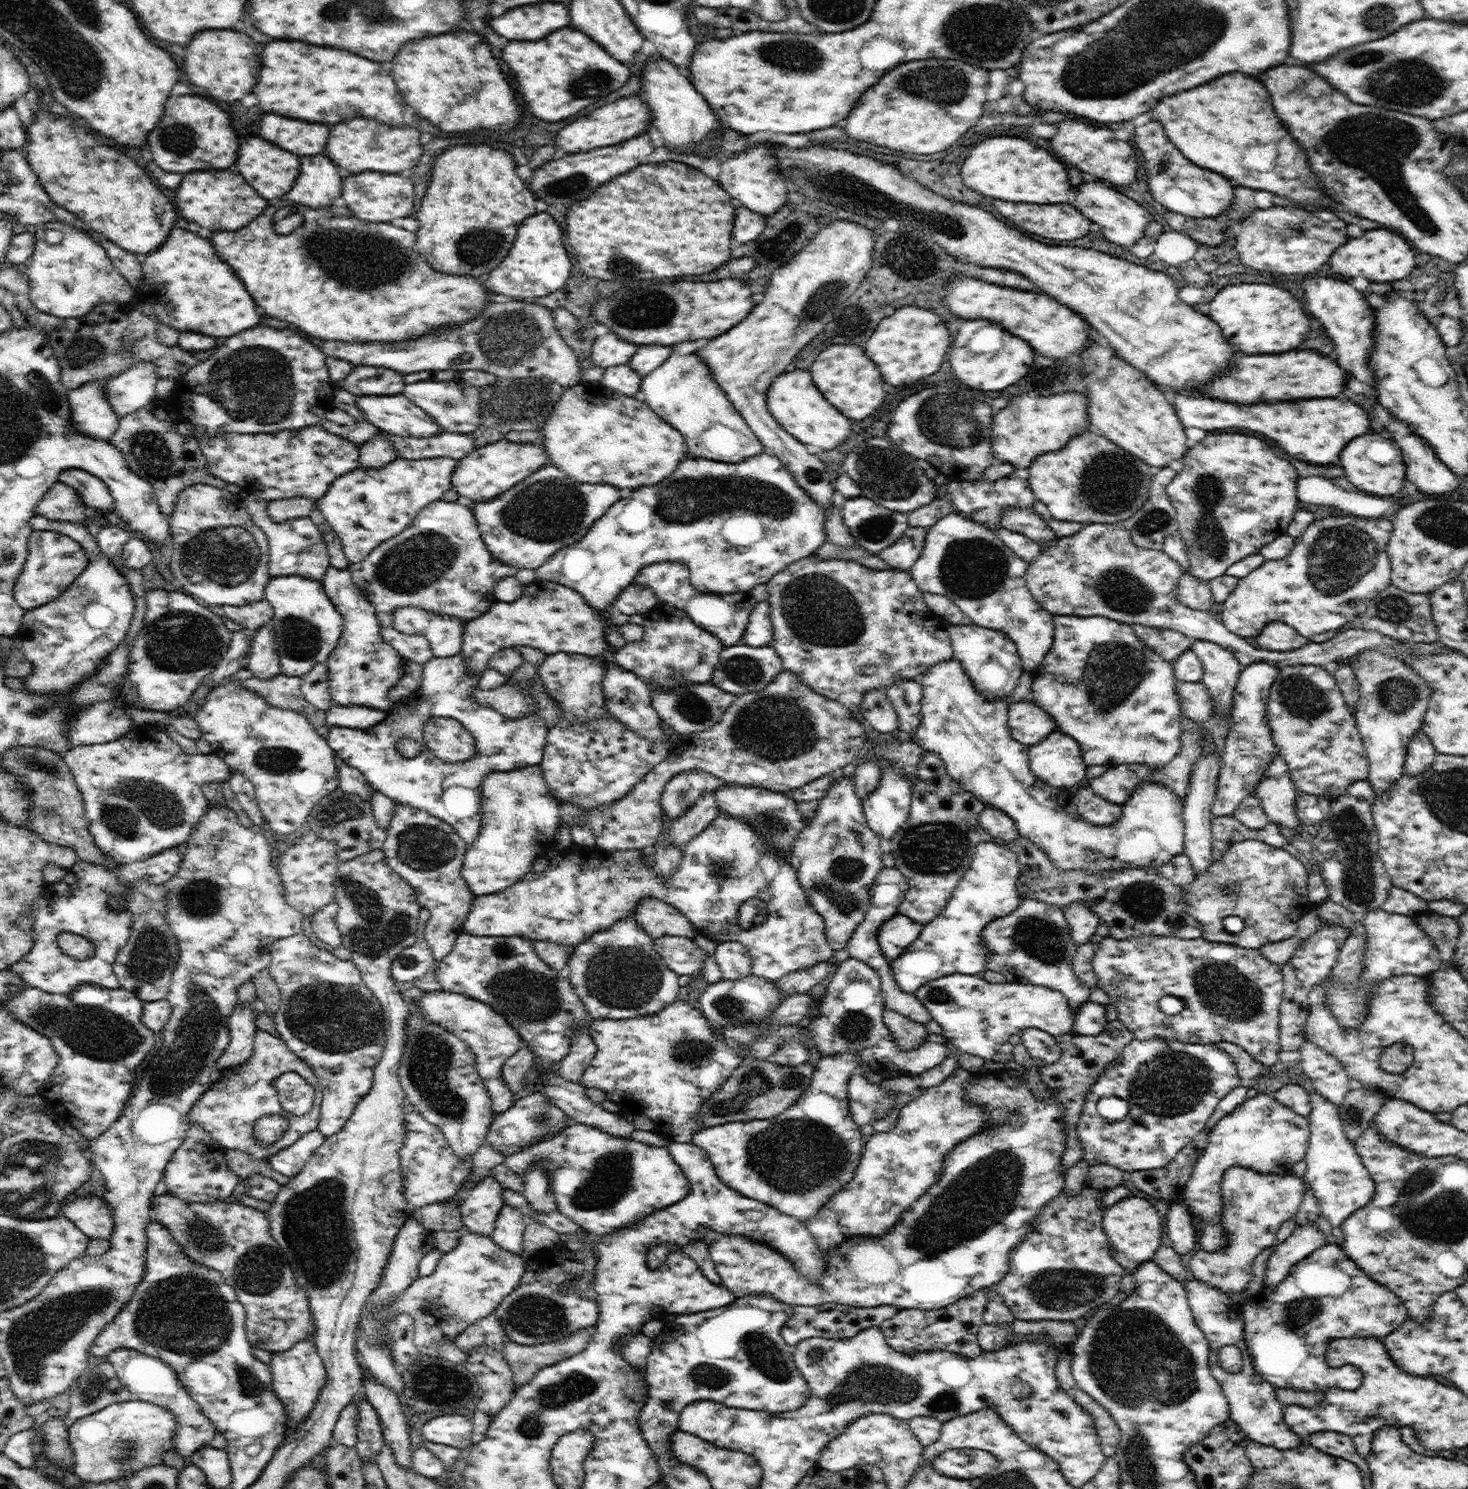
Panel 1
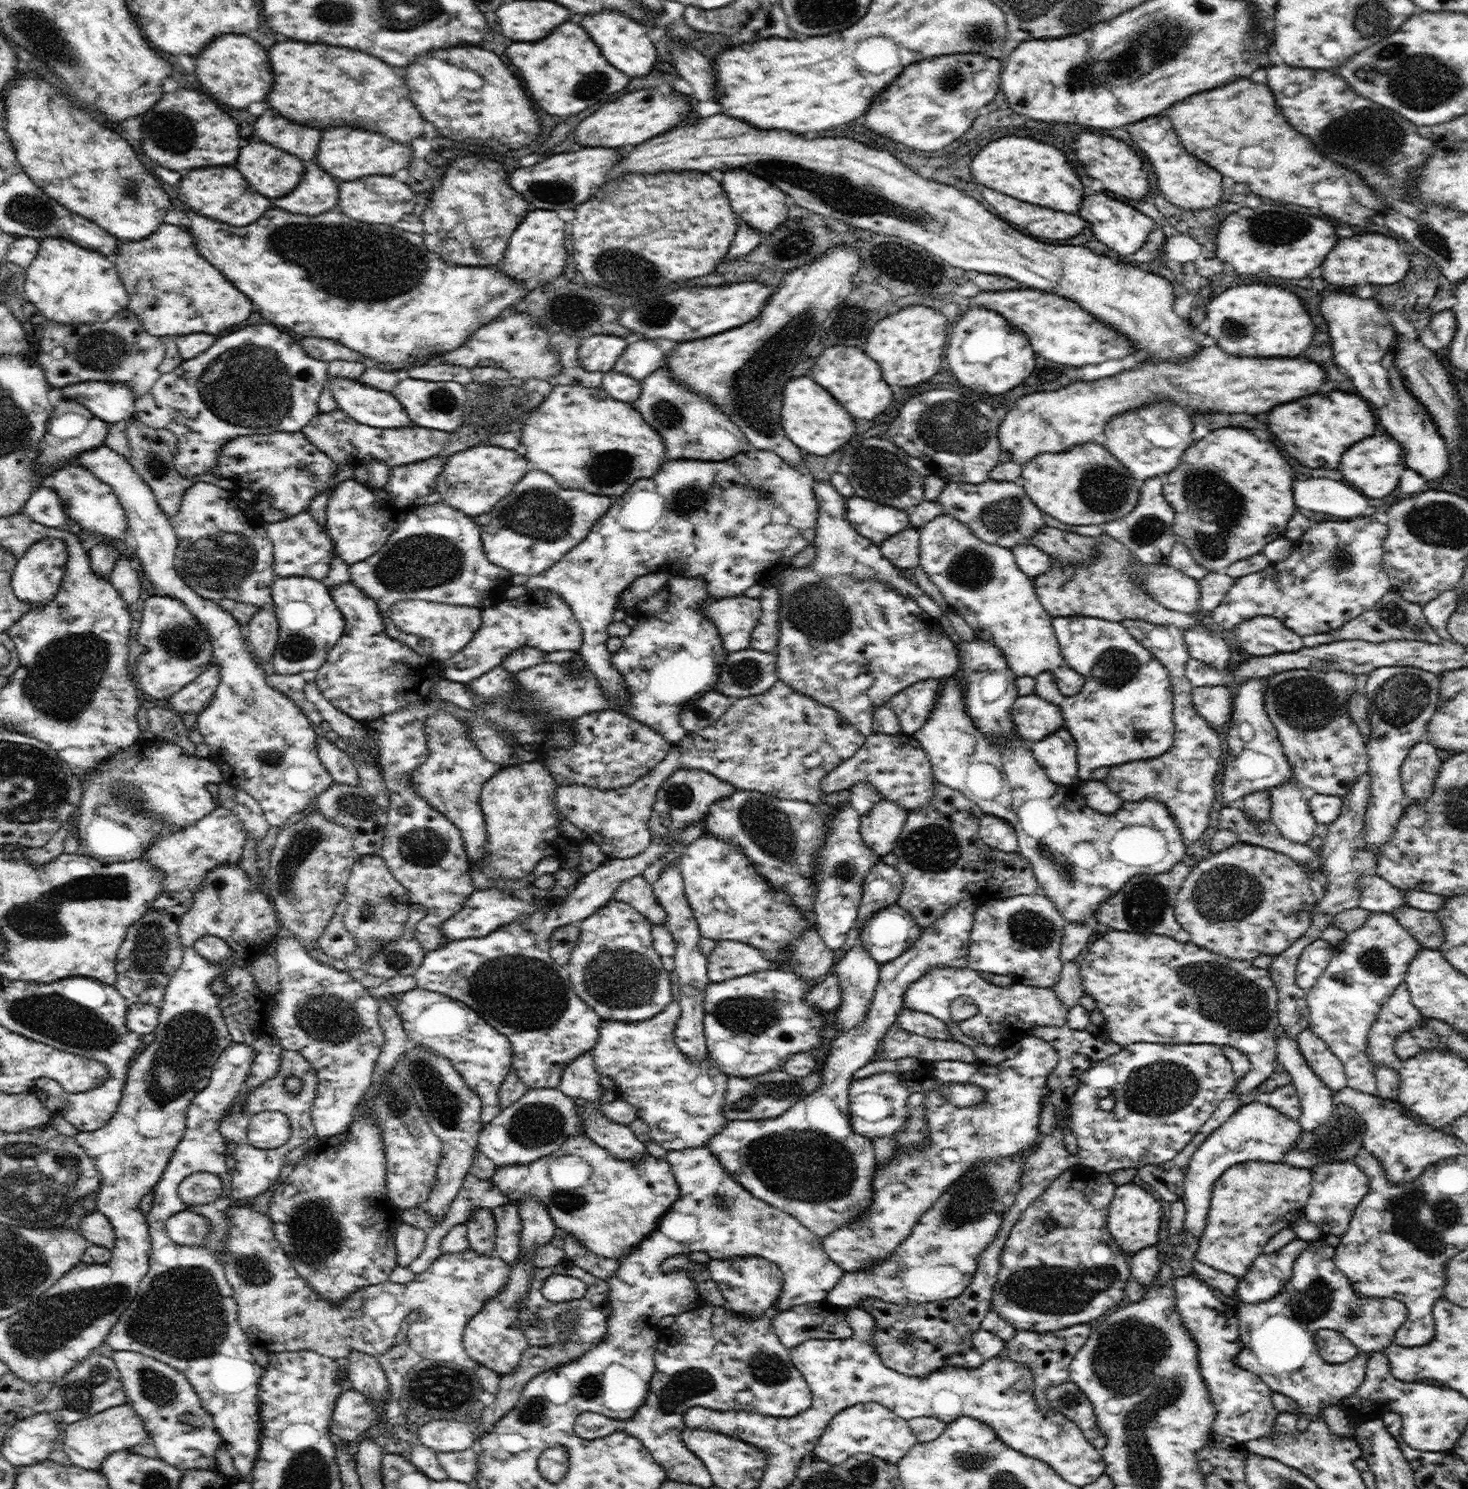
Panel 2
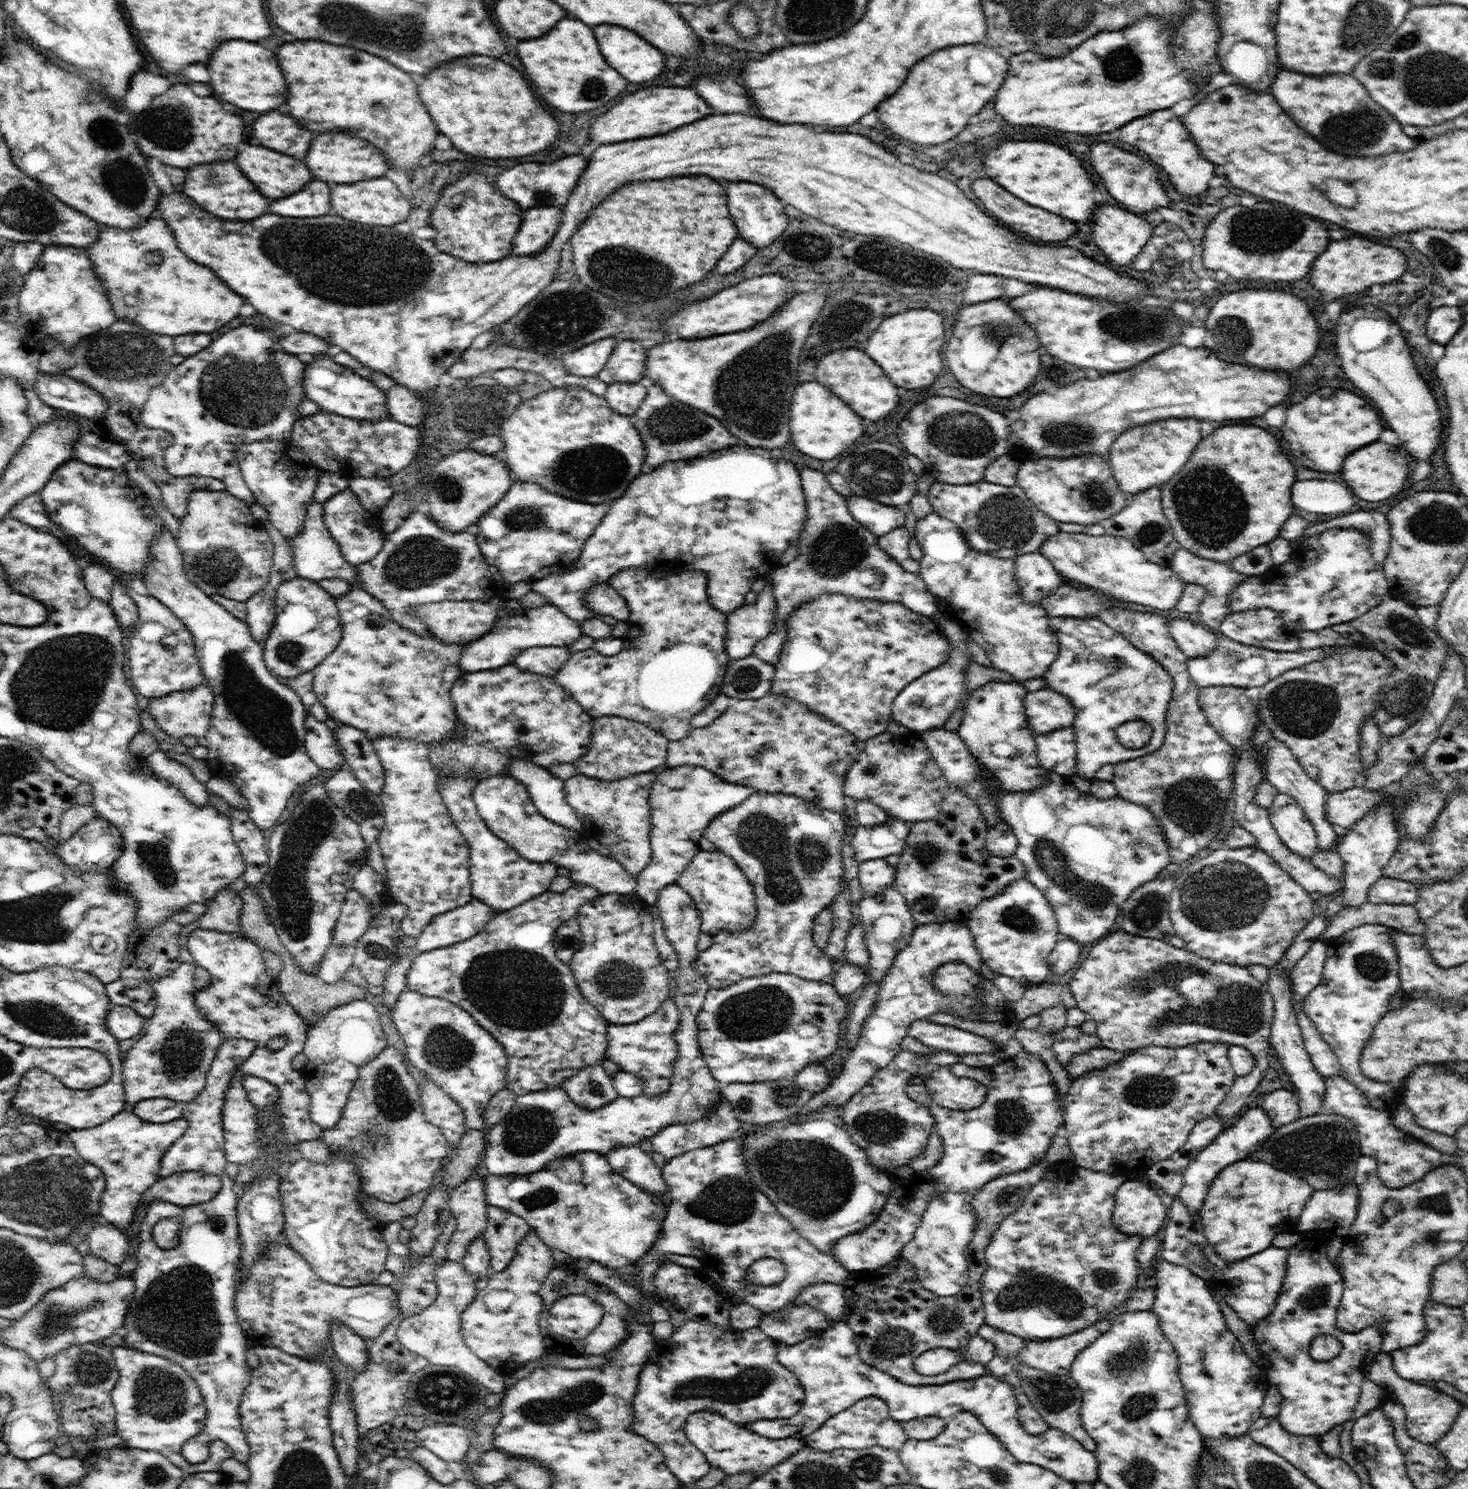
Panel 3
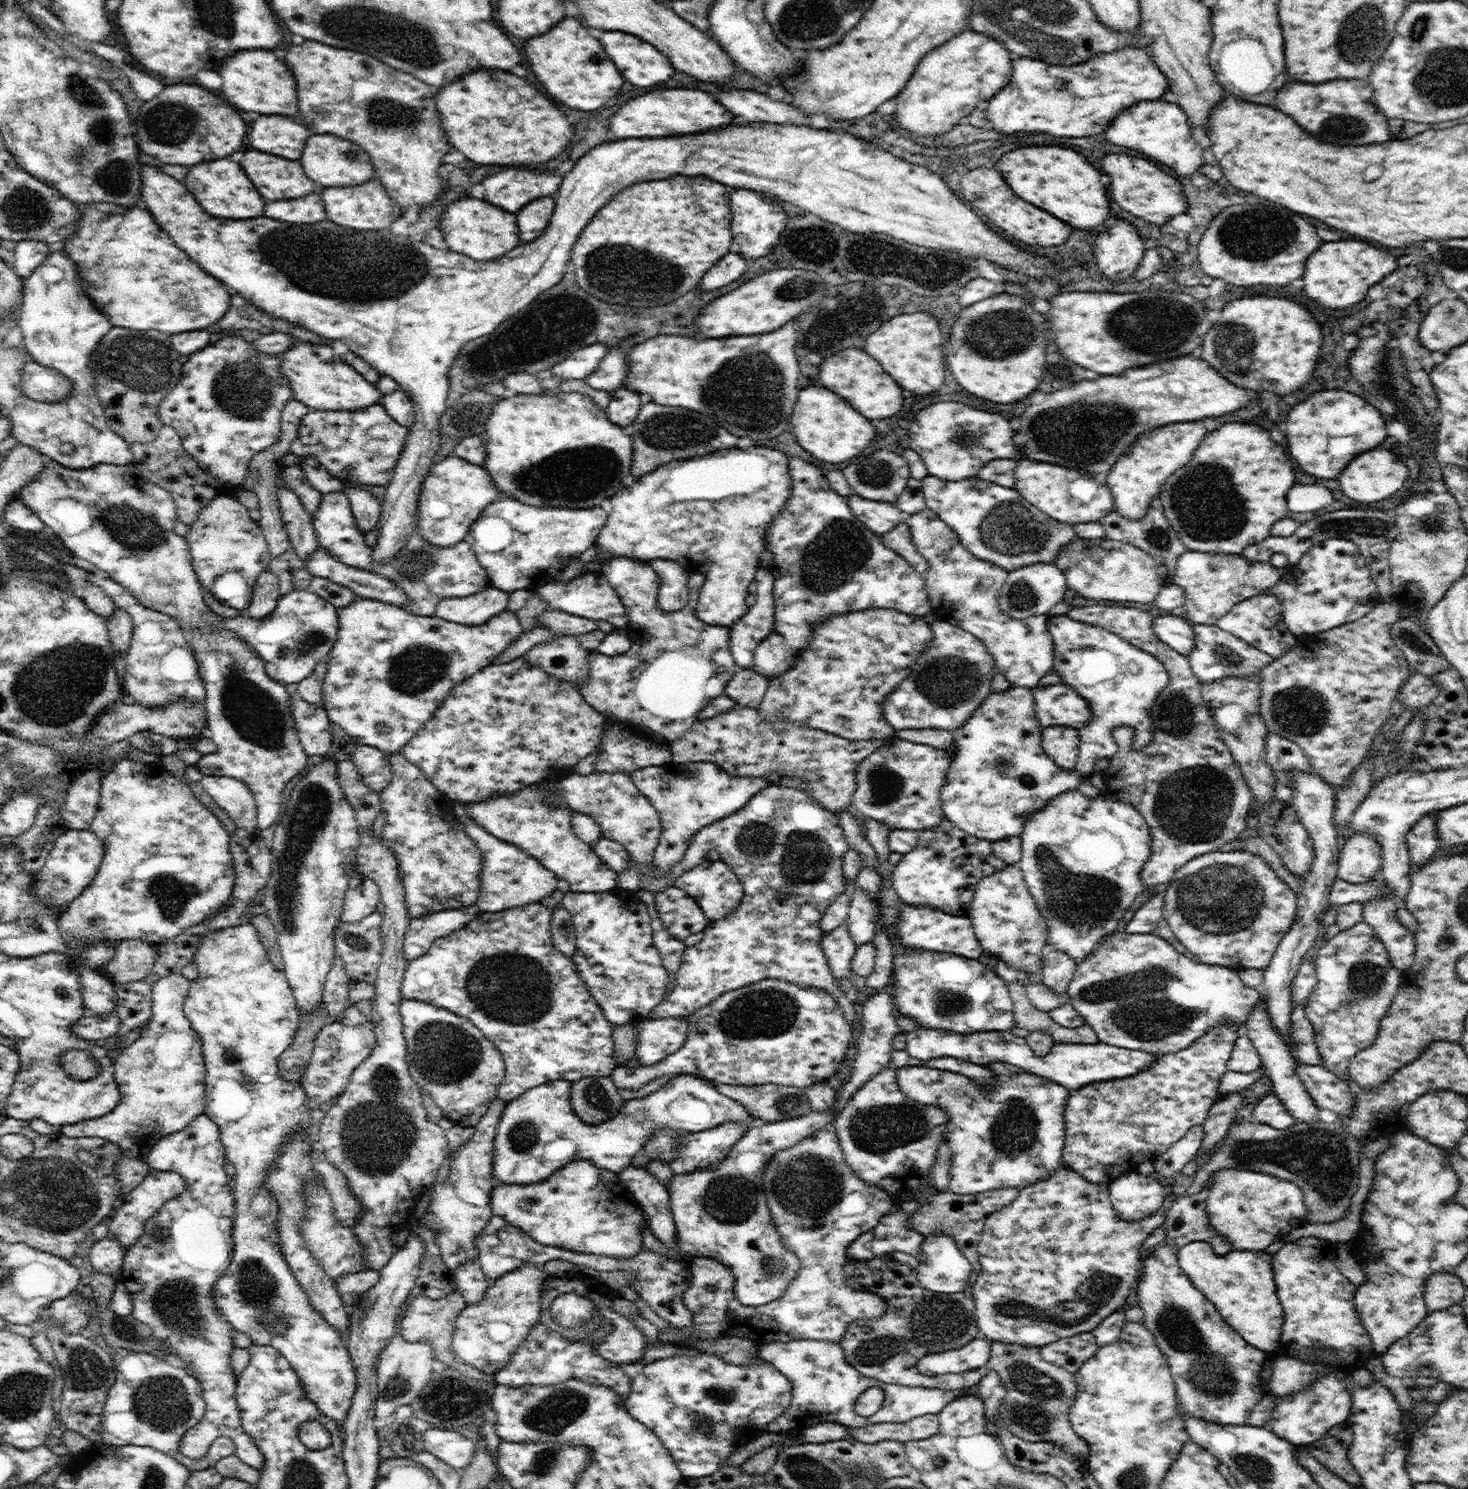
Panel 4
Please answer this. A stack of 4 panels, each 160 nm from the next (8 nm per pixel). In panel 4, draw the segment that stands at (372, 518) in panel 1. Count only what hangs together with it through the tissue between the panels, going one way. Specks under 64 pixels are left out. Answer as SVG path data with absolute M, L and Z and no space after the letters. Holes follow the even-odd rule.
M343 491L322 495L320 507L313 516L313 525L320 548L328 550L348 566L370 570L372 548L366 544L365 534L358 530L350 502Z

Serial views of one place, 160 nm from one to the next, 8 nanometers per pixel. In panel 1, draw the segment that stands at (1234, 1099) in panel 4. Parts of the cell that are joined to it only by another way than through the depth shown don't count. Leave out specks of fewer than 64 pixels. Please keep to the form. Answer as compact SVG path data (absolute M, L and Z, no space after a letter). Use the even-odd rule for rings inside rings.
M1108 934L1099 942L1099 947L1092 959L1092 970L1098 980L1097 987L1102 989L1110 998L1110 1004L1114 1005L1118 1012L1117 1020L1126 1026L1126 1030L1132 1031L1136 1039L1145 1041L1148 1039L1176 1039L1185 1043L1219 1043L1222 1041L1233 1042L1235 1045L1246 1049L1256 1060L1262 1062L1266 1070L1279 1062L1281 1046L1279 1045L1279 1015L1280 1005L1284 994L1284 982L1282 978L1282 968L1278 964L1272 964L1262 956L1260 950L1244 950L1236 945L1227 945L1223 942L1210 942L1204 937L1186 940L1174 936L1146 936L1118 939ZM1164 996L1178 996L1183 1002L1182 1013L1168 1017L1159 1007L1159 1000Z

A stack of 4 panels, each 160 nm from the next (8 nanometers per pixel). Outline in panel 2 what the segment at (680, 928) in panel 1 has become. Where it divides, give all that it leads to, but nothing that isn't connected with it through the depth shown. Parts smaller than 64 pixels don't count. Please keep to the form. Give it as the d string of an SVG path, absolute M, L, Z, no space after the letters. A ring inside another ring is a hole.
M642 875L628 878L619 884L615 890L614 899L616 898L622 902L630 903L630 906L643 914L652 924L665 924L666 911L653 893L653 886L648 884Z

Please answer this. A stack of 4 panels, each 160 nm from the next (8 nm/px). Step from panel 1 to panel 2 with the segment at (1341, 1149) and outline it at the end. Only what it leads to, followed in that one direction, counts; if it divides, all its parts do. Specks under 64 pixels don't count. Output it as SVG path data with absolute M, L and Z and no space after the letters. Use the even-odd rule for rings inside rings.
M1279 1030L1277 1037L1277 1060L1284 1065L1286 1072L1292 1077L1292 1084L1296 1088L1301 1102L1301 1115L1298 1118L1303 1130L1314 1130L1324 1124L1336 1107L1333 1091L1318 1078L1318 1075L1308 1066L1306 1059L1300 1052L1299 1044L1293 1038L1288 1038L1285 1032ZM1355 1160L1324 1161L1318 1163L1311 1171L1313 1189L1303 1214L1320 1228L1322 1235L1341 1237L1348 1231L1355 1208L1369 1193L1368 1177Z

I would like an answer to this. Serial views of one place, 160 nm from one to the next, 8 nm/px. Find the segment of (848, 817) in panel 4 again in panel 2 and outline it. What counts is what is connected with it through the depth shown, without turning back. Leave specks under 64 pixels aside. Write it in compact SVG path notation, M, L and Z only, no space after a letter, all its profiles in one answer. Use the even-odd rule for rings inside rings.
M881 860L874 864L864 879L862 904L856 924L859 932L862 932L864 923L873 913L897 904L902 889L903 880L895 865L888 865Z

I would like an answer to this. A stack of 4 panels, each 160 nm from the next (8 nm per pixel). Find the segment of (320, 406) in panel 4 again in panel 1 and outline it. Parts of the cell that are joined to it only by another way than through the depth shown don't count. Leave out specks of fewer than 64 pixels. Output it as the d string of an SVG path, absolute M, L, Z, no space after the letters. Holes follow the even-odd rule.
M355 396L362 414L379 430L398 436L430 438L443 428L407 396Z

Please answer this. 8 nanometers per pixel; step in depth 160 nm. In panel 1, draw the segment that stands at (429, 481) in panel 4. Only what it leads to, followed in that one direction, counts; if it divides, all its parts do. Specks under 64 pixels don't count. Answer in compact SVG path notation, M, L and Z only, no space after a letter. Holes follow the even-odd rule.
M508 439L476 447L459 460L452 474L452 490L456 491L460 501L471 504L492 502L494 498L508 492L512 486L522 483L530 474L548 464L548 454L544 445L536 443L515 443Z

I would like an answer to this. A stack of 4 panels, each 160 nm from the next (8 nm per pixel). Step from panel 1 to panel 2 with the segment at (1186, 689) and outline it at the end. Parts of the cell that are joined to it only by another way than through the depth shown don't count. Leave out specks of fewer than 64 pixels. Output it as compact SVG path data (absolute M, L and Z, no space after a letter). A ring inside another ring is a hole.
M1226 685L1199 686L1191 690L1194 708L1211 726L1231 722L1234 693Z

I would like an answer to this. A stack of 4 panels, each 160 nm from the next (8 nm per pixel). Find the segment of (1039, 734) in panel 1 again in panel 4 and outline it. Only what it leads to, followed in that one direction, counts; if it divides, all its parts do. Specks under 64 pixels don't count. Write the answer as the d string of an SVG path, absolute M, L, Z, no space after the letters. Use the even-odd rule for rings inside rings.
M1066 683L1035 686L1033 701L1040 726L1069 726L1084 728L1091 721L1091 710L1085 698Z

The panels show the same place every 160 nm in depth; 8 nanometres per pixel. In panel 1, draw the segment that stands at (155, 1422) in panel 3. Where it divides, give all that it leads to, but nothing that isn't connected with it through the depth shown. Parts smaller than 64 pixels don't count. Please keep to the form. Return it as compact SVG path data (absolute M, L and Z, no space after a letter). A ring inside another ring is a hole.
M134 1349L113 1350L107 1359L115 1368L120 1382L131 1392L132 1398L163 1406L164 1409L170 1409L171 1413L175 1414L179 1424L177 1424L177 1434L174 1435L172 1444L174 1444L176 1453L187 1460L187 1464L190 1464L188 1459L192 1458L192 1454L196 1453L198 1449L211 1445L214 1434L217 1432L216 1428L213 1422L205 1414L202 1414L202 1409L188 1394L178 1378L179 1374L172 1366L167 1365L159 1358Z

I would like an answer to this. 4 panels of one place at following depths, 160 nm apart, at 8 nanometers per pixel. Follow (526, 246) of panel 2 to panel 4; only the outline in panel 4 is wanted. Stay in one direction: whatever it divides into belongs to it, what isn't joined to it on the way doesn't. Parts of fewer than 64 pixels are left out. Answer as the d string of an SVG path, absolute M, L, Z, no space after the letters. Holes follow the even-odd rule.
M554 196L535 198L517 212L517 225L522 243L532 242L548 226L555 207Z

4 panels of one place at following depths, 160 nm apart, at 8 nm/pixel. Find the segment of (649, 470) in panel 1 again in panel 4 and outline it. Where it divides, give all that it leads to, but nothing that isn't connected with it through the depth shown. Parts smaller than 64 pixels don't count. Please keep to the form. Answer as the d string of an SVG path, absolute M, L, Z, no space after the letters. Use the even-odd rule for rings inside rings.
M559 390L554 395L548 394L506 394L498 404L493 406L490 418L485 421L486 430L481 435L485 444L486 458L482 466L490 474L494 488L498 490L500 497L516 498L518 502L524 502L528 506L542 508L566 508L574 510L586 510L599 506L606 498L611 499L623 490L622 479L630 474L633 461L633 440L630 430L626 430L614 424L604 409L599 409L594 400L584 393L565 393Z

